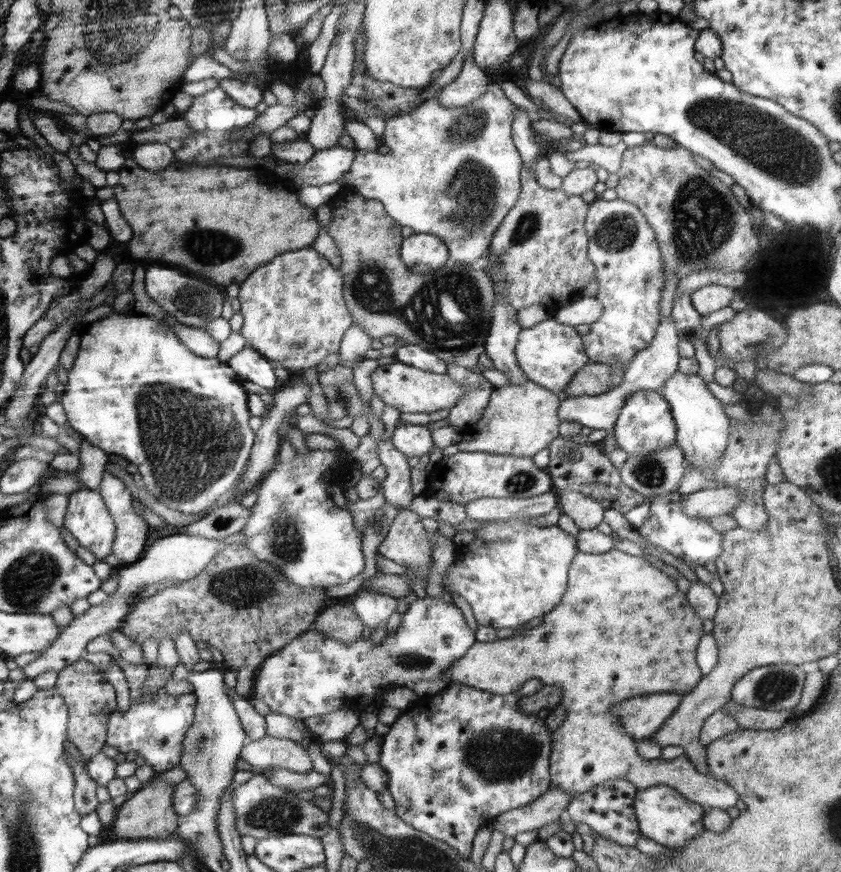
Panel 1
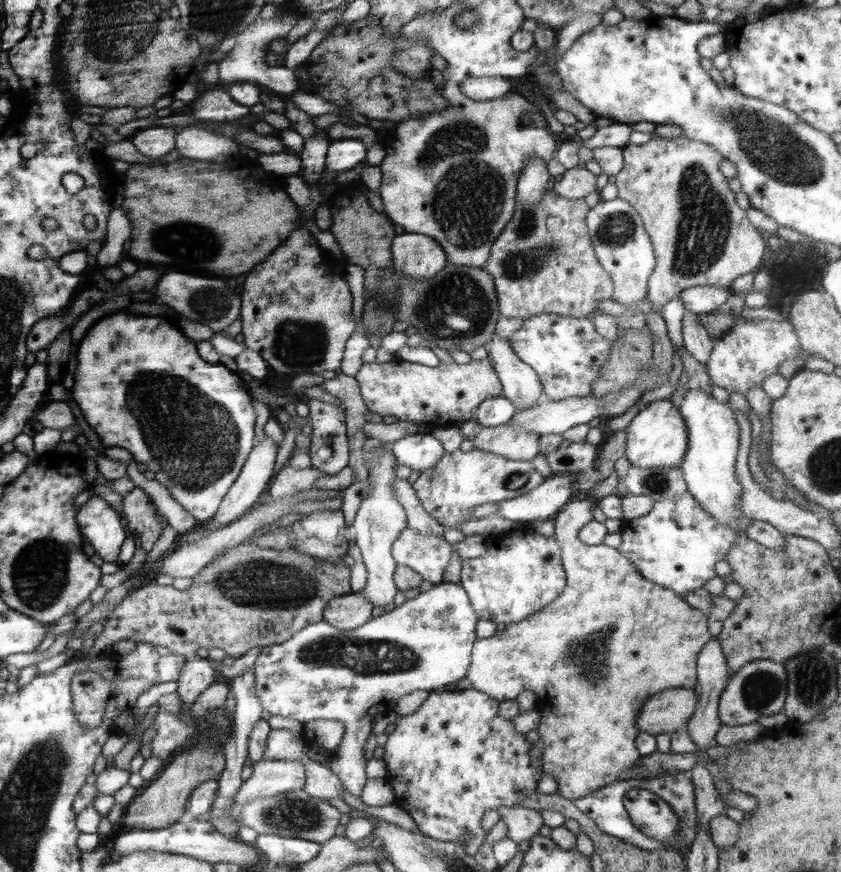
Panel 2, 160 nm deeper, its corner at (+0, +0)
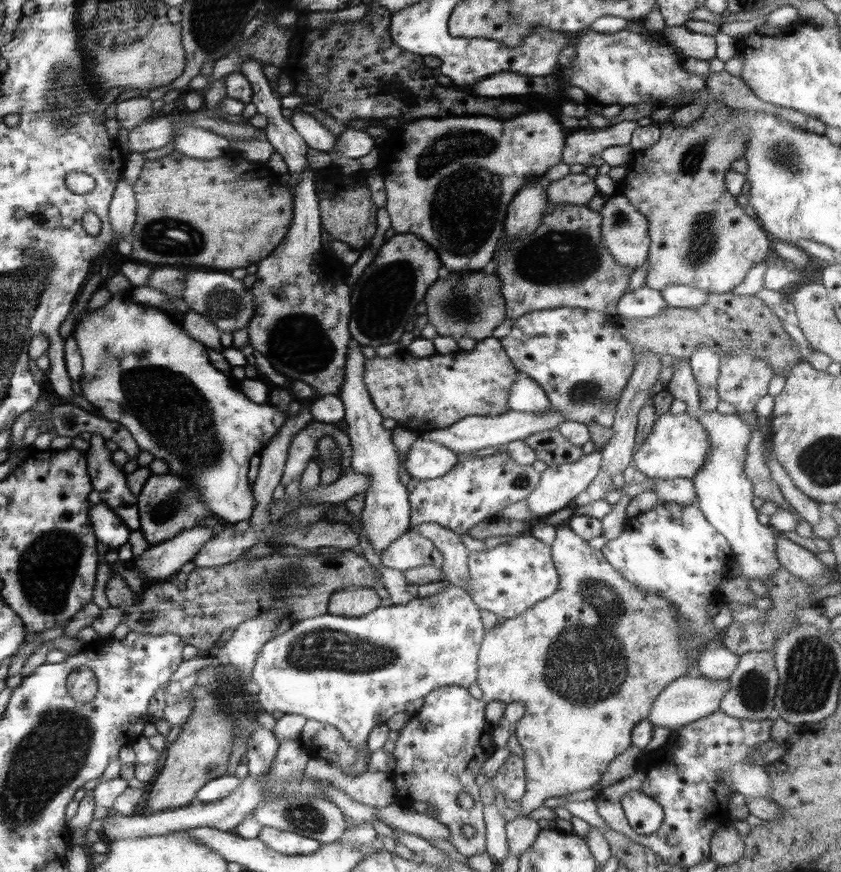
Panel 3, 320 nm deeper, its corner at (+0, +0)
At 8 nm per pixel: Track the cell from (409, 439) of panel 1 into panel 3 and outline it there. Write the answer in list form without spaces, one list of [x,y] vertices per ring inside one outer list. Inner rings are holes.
[[[419,437],[408,449],[404,467],[411,478],[420,481],[448,474],[457,462],[456,453],[449,448]]]

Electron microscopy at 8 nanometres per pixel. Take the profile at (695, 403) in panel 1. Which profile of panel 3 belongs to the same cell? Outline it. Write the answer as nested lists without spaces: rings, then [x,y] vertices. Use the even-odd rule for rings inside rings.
[[[701,408],[694,417],[702,423],[711,440],[707,461],[692,478],[696,487],[696,506],[728,541],[732,549],[731,560],[737,562],[740,576],[761,581],[770,578],[781,567],[775,551],[776,538],[772,528],[758,520],[758,509],[752,505],[755,486],[743,471],[753,430],[738,414],[722,414],[717,410],[709,412]]]

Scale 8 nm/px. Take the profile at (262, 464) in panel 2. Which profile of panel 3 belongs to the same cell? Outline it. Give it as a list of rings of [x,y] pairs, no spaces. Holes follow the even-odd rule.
[[[199,525],[174,536],[166,543],[149,546],[142,554],[133,557],[134,569],[148,578],[147,585],[162,582],[187,563],[193,556],[214,538],[214,533],[208,526]]]

